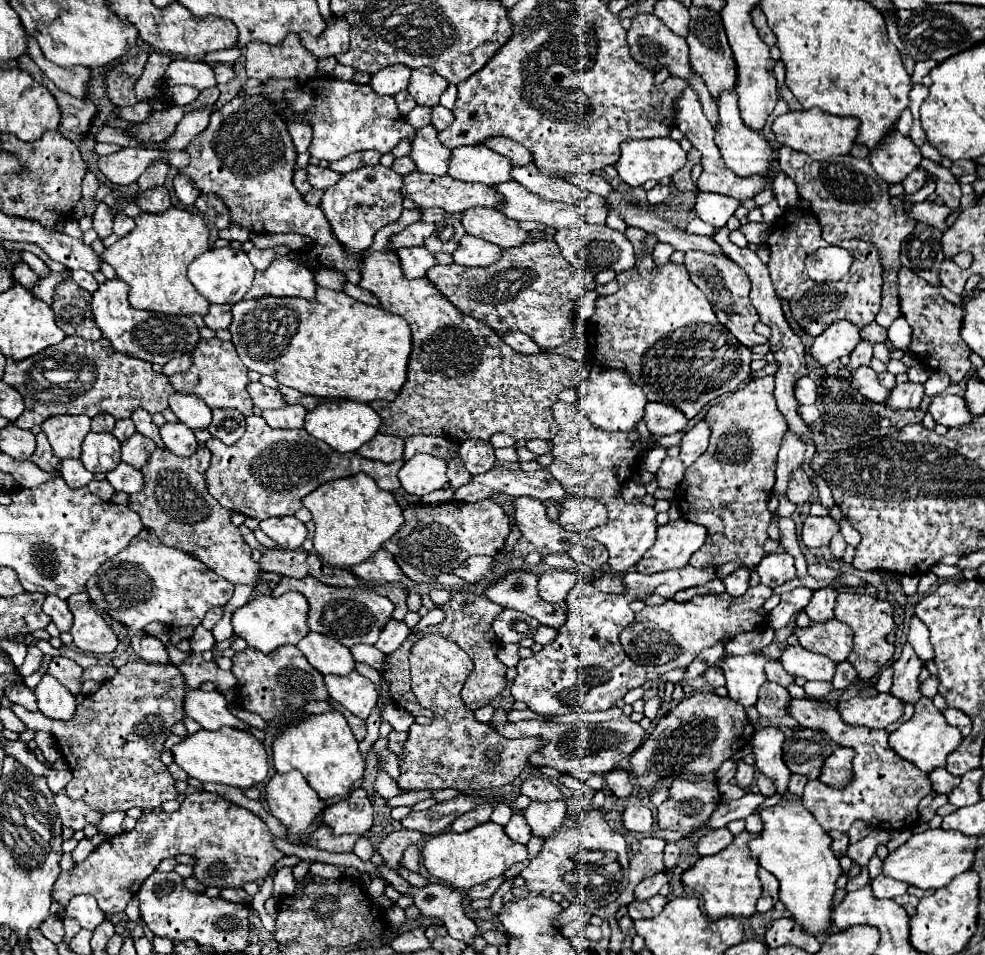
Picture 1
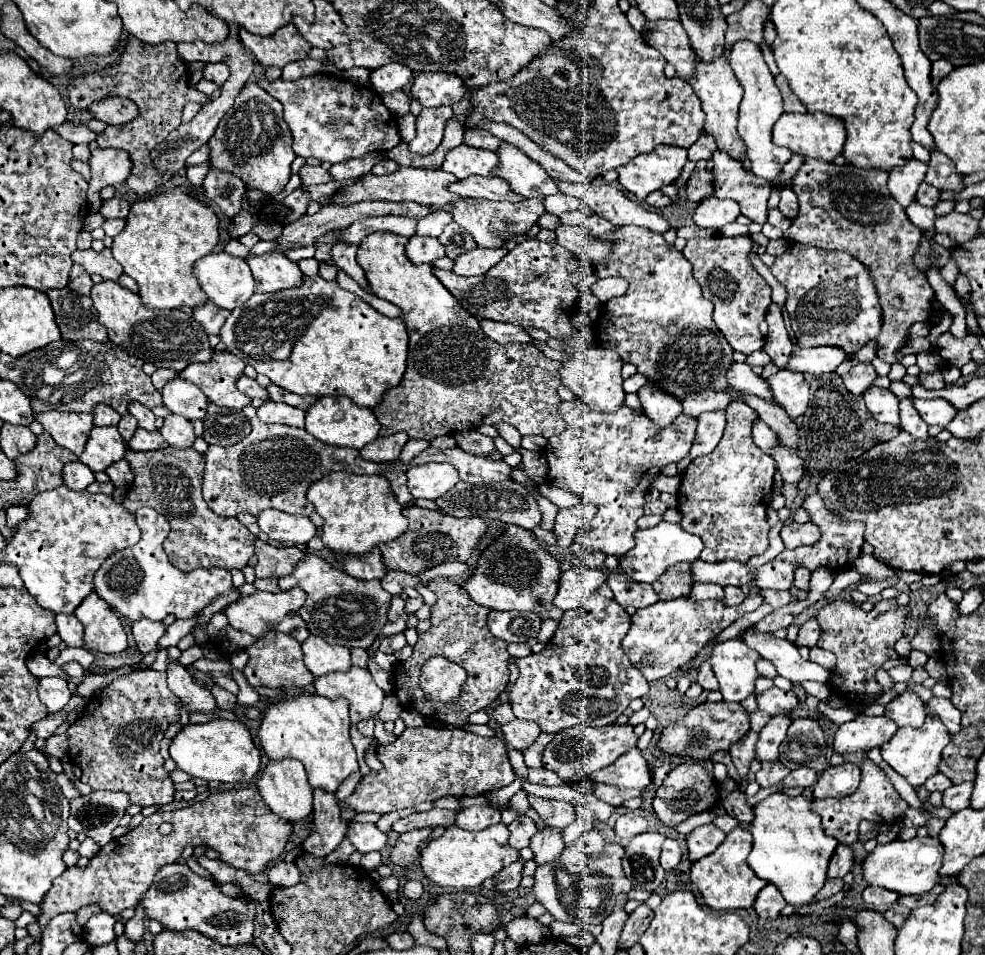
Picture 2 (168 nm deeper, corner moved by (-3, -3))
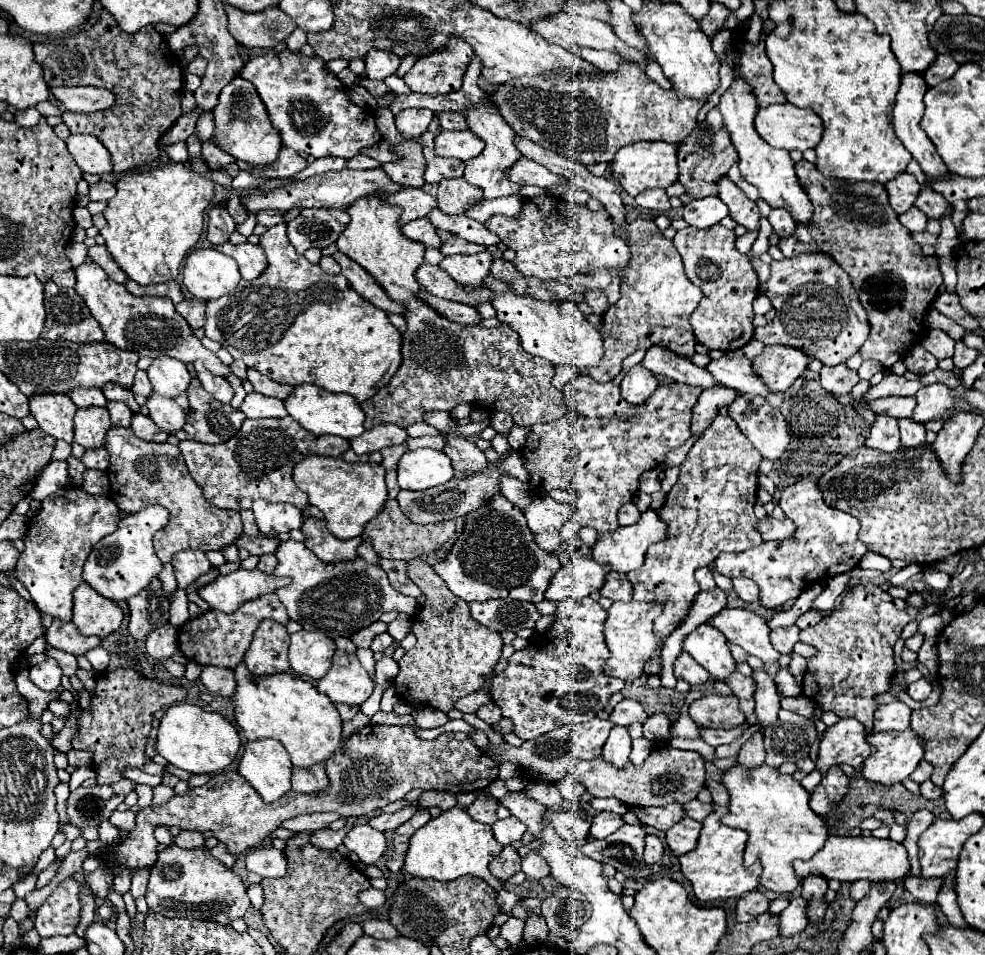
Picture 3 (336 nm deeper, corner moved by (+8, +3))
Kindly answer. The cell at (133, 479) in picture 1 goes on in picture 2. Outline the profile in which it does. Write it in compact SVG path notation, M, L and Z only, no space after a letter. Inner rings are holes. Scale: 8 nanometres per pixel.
M125 458L115 462L115 464L111 464L105 472L107 472L107 476L111 476L113 486L115 488L123 488L123 490L127 490L133 484L133 478L135 478L131 468L129 468L129 462Z

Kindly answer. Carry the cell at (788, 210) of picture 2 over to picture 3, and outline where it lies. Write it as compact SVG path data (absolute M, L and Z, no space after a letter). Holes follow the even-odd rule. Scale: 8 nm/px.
M772 210L768 216L774 232L778 234L778 238L788 238L796 232L796 222L792 222L792 216L788 216L788 212L784 210Z

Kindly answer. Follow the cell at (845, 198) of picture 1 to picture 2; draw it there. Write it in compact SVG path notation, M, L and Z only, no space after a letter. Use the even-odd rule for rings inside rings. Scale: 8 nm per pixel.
M805 160L791 180L791 188L799 196L799 216L785 232L785 238L815 248L845 250L871 270L883 308L877 356L883 362L893 364L893 354L907 342L907 328L915 322L925 322L931 316L935 294L927 276L919 274L911 258L919 244L921 230L891 196L887 176L889 174L879 168L861 170L853 164Z

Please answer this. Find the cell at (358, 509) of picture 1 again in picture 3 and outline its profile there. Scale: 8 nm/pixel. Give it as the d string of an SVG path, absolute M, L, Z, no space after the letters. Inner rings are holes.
M306 456L302 462L298 462L292 470L292 478L300 490L308 494L310 504L318 506L328 522L328 530L340 538L356 538L362 534L368 520L372 520L386 502L386 482L384 482L386 470L382 464L372 462L344 462L342 458L330 458L330 456Z

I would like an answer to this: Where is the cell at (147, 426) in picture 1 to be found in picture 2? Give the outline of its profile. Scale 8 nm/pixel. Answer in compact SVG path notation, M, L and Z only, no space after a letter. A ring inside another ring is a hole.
M131 402L131 404L129 404L129 414L133 414L133 416L137 418L139 428L145 428L145 430L157 430L157 428L155 428L155 414L153 414L149 408L145 408L143 404Z

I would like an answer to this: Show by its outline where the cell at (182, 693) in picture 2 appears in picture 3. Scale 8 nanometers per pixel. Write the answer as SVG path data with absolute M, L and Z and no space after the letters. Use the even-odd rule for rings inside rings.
M164 624L152 630L146 638L146 654L156 662L170 658L178 650L178 630L172 624Z

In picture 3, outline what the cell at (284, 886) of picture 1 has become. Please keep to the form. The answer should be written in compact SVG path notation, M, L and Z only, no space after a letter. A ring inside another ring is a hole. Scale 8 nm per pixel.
M256 848L246 854L246 868L264 878L280 878L286 874L286 856L276 848Z

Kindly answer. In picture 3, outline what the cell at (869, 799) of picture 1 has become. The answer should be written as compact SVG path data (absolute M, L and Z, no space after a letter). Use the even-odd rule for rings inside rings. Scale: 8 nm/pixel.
M732 672L728 678L724 678L724 682L734 692L736 698L752 698L752 694L754 694L756 684L752 684L750 676L742 676L740 672Z

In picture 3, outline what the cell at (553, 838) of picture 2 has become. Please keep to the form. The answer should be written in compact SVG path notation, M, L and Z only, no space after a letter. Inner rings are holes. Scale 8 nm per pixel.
M530 852L530 854L522 860L522 872L526 874L526 880L530 880L530 882L550 876L548 864L546 864L536 852Z

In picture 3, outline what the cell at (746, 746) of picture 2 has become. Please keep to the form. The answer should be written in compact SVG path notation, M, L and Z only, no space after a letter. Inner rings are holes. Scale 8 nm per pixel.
M700 726L700 736L704 742L708 742L710 746L720 746L720 744L730 744L732 740L736 740L742 732L746 730L746 726L740 726L738 730L724 730L724 728L704 728Z

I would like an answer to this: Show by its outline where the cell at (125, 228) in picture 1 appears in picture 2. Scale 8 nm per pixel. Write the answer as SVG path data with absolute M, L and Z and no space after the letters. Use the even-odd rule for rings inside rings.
M119 218L119 220L105 220L103 230L105 230L107 236L117 236L125 224L127 224L125 218Z

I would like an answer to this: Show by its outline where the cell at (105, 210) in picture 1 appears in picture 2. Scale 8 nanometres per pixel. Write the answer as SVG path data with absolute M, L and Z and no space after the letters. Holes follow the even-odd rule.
M111 198L111 200L105 200L103 206L101 206L101 216L105 220L111 220L111 218L125 218L129 214L129 202L123 200L123 198Z

